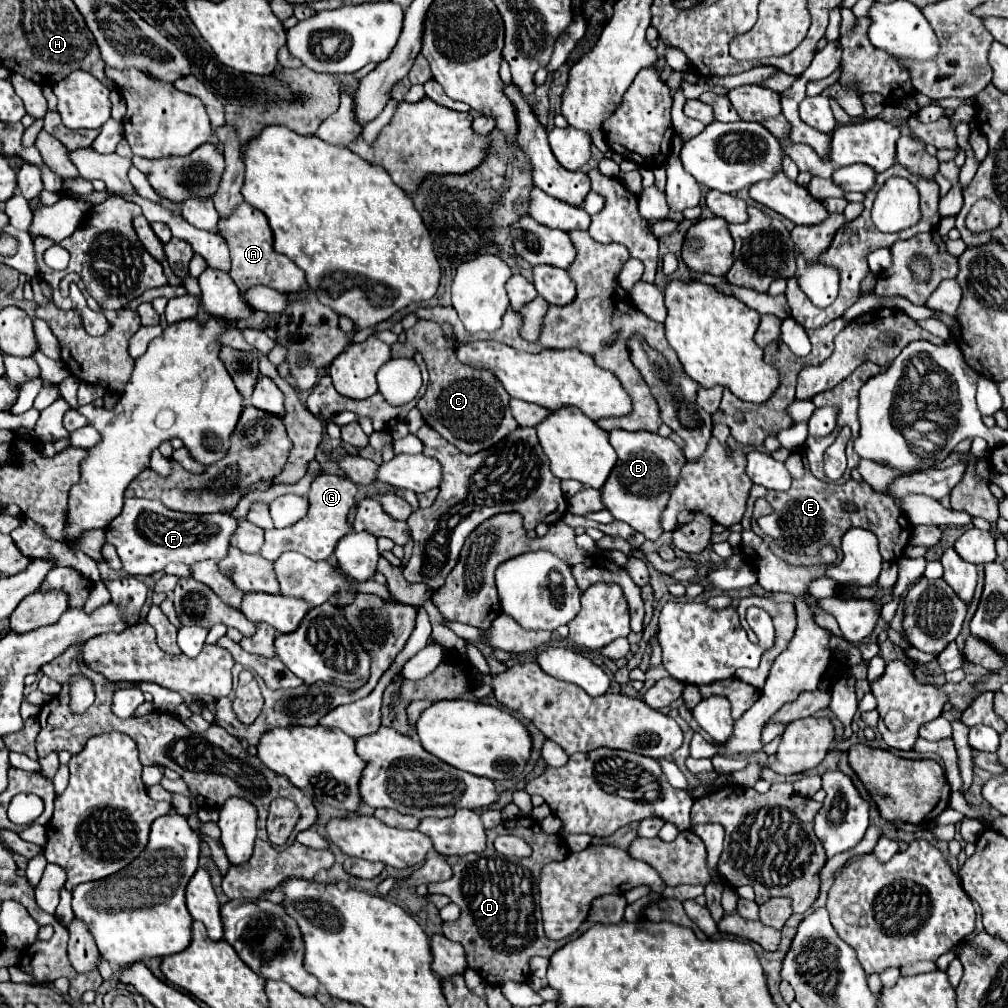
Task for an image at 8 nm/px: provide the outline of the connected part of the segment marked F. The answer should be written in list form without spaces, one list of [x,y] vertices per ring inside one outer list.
[[[124,499],[122,513],[106,527],[106,541],[112,543],[122,559],[122,569],[130,575],[150,575],[162,571],[170,561],[192,565],[194,561],[222,561],[230,549],[230,539],[238,521],[228,513],[190,515],[166,509],[160,501]]]

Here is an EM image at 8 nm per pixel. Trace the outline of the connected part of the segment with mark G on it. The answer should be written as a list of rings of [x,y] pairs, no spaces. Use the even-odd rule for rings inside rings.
[[[324,473],[312,481],[306,497],[310,501],[306,517],[302,517],[298,523],[294,523],[290,527],[266,531],[266,541],[264,541],[262,551],[260,551],[262,557],[274,561],[284,551],[298,551],[298,553],[306,555],[308,559],[320,561],[320,559],[328,559],[334,553],[336,543],[350,531],[348,511],[356,503],[356,485],[346,477]]]

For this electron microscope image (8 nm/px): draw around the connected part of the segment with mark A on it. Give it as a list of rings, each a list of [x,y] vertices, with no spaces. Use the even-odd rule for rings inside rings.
[[[242,203],[228,219],[220,219],[218,233],[226,239],[232,257],[232,271],[230,277],[240,287],[240,291],[248,289],[250,285],[266,285],[282,293],[298,291],[306,285],[306,277],[296,263],[292,263],[286,255],[274,253],[274,235],[272,229],[258,209]]]

